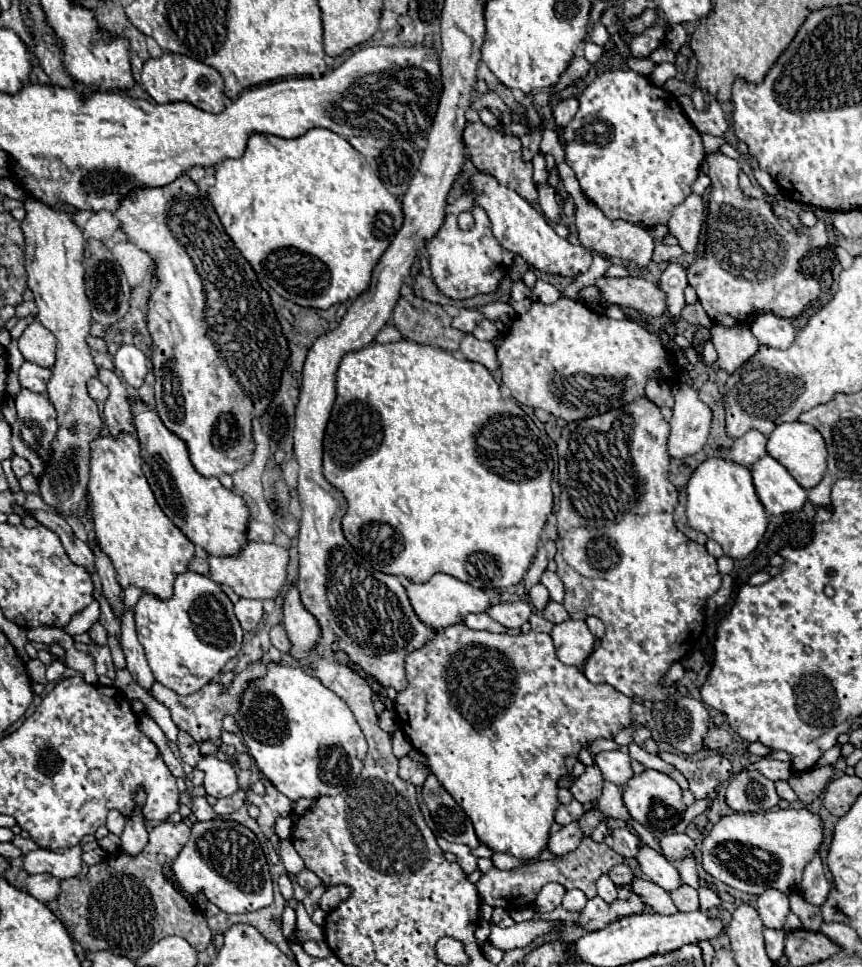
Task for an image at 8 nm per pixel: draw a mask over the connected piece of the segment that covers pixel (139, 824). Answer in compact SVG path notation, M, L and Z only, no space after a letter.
M134 813L128 821L126 821L126 829L120 837L120 847L124 853L128 853L130 857L140 855L144 845L148 843L148 831L144 827L144 817L140 813Z

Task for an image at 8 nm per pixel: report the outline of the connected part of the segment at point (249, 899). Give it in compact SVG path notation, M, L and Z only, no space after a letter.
M228 819L196 821L188 843L172 861L178 885L190 893L204 893L224 913L250 913L272 903L272 877L258 837L242 823Z

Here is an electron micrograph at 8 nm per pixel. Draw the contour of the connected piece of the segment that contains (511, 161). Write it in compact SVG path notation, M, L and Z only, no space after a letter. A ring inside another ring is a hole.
M470 123L464 129L464 143L466 143L472 163L478 167L478 171L492 175L500 185L514 189L526 201L530 201L530 203L536 201L536 185L532 181L532 165L522 161L522 143L518 137L506 135L502 131L502 125L496 129L488 129L484 123Z

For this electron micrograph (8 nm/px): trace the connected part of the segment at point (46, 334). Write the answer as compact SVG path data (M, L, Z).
M34 321L24 329L18 339L18 349L26 361L46 369L52 369L56 361L56 337L40 321Z

